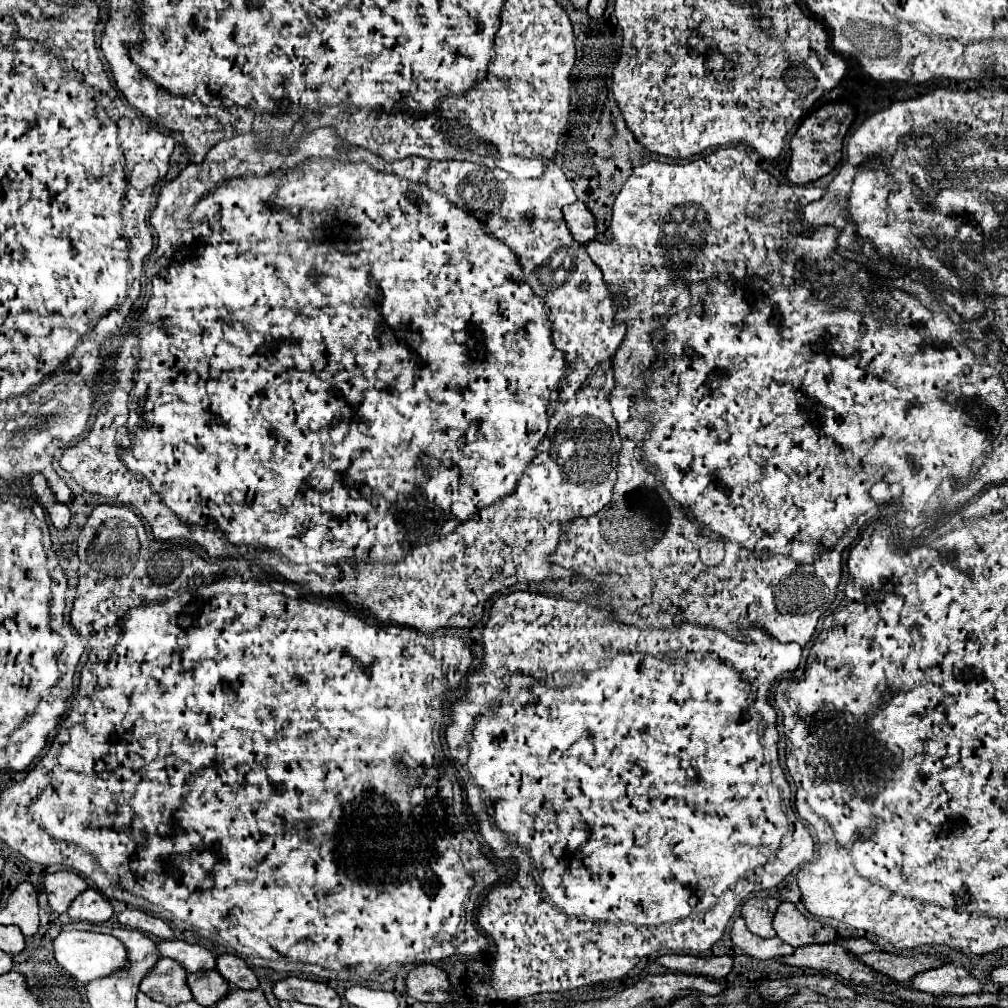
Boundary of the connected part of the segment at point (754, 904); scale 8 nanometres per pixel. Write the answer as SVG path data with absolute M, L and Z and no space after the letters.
M752 897L742 905L742 919L746 921L746 927L758 935L758 937L776 937L776 931L772 929L772 917L776 913L780 901L772 897Z

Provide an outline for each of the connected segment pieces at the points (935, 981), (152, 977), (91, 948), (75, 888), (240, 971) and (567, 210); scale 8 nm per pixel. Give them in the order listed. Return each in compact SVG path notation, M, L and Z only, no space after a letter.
M946 963L946 965L940 965L936 969L916 975L912 981L904 983L904 987L924 991L934 997L942 997L942 995L978 993L982 989L982 983L978 979L974 979L964 967Z
M160 959L158 965L144 977L140 991L150 999L166 1003L170 1007L178 1007L180 1003L192 1001L192 991L186 983L188 971L174 959Z
M64 931L64 933L60 933L54 939L54 957L78 981L102 979L116 971L128 969L128 951L126 951L124 943L112 935L92 933L92 931Z
M62 869L46 875L44 889L48 893L48 903L52 911L66 913L70 903L88 887L88 883L70 869Z
M220 955L216 965L220 975L228 979L232 985L236 985L238 989L256 989L260 985L254 971L238 955Z
M580 201L564 207L562 211L566 223L568 223L568 229L572 231L574 239L578 243L586 243L590 239L596 237L596 227L594 227L594 215L588 211L588 207Z

